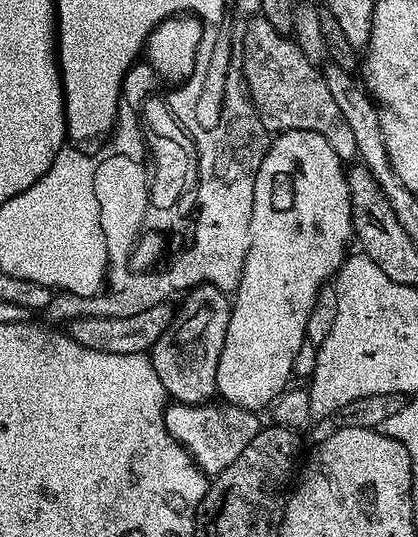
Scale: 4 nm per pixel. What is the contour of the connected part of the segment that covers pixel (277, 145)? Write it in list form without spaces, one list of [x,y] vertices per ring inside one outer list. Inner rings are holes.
[[[280,132],[268,144],[268,151],[254,181],[254,207],[251,209],[247,246],[243,251],[245,264],[231,299],[227,337],[223,341],[223,353],[219,357],[217,370],[217,395],[224,402],[260,412],[261,407],[268,408],[290,386],[293,362],[301,346],[307,343],[307,317],[313,312],[321,288],[336,276],[337,270],[345,262],[352,235],[349,181],[343,161],[335,149],[331,149],[331,145],[319,133]]]

